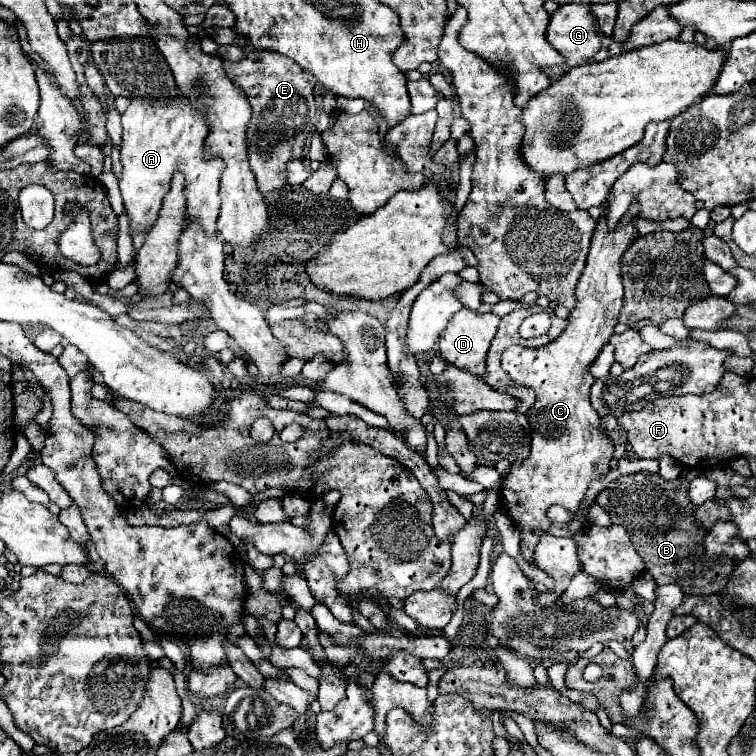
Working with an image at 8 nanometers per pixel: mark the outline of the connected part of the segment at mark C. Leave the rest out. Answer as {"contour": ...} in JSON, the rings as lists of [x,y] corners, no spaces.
{"contour":[[[632,205],[628,209],[628,213],[624,215],[624,219],[620,221],[624,227],[614,229],[612,233],[606,229],[604,213],[598,219],[598,225],[596,225],[594,237],[592,237],[592,245],[590,245],[590,253],[588,253],[588,261],[586,261],[582,277],[576,285],[578,303],[572,309],[570,319],[568,319],[568,327],[562,331],[562,335],[558,339],[554,339],[552,343],[544,345],[544,347],[532,349],[532,347],[512,345],[502,353],[502,369],[518,385],[526,385],[526,387],[536,391],[536,403],[528,411],[528,421],[530,421],[530,429],[532,429],[530,457],[524,459],[518,465],[514,463],[508,471],[508,475],[504,477],[504,481],[500,483],[500,487],[502,487],[502,491],[500,491],[500,509],[506,511],[506,515],[512,519],[512,523],[516,523],[516,529],[520,531],[520,555],[528,563],[532,563],[534,549],[536,549],[540,537],[544,533],[548,533],[548,529],[552,525],[552,521],[546,515],[548,507],[550,505],[562,505],[566,511],[578,513],[580,503],[584,501],[590,483],[596,481],[596,479],[602,479],[610,471],[608,463],[612,459],[614,445],[600,431],[600,417],[590,405],[590,385],[594,383],[594,377],[588,377],[586,367],[596,359],[600,349],[608,343],[608,337],[614,333],[614,327],[618,323],[618,313],[620,313],[622,295],[624,295],[622,279],[620,279],[620,257],[628,249],[628,243],[632,243],[638,237],[636,229],[630,225],[630,219],[634,219],[636,213],[638,213],[638,205]]]}

